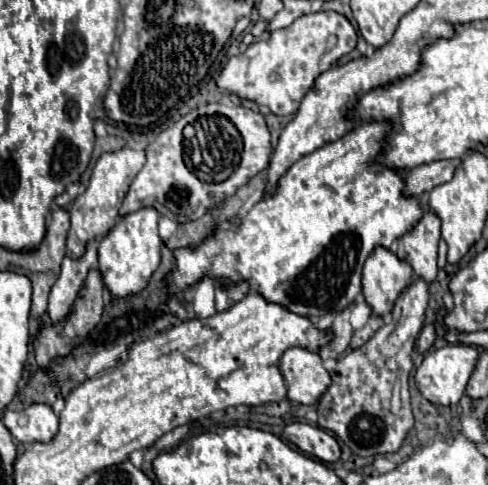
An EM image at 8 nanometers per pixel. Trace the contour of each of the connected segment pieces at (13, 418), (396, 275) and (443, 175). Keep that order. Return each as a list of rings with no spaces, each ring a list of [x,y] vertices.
[[[31,403],[23,411],[5,411],[5,427],[21,443],[51,441],[59,427],[59,417],[45,403]]]
[[[375,247],[363,267],[363,295],[373,313],[387,315],[399,293],[413,281],[413,269],[387,247]]]
[[[449,159],[449,161],[433,161],[427,165],[419,165],[411,169],[403,177],[403,195],[407,197],[421,197],[427,195],[435,185],[443,185],[451,181],[455,167],[459,165],[459,159]]]

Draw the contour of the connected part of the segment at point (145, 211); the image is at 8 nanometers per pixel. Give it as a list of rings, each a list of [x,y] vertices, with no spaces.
[[[143,207],[135,213],[121,217],[115,227],[99,241],[99,271],[103,273],[105,287],[113,297],[125,297],[145,289],[149,277],[159,267],[161,237],[159,237],[159,211]]]

